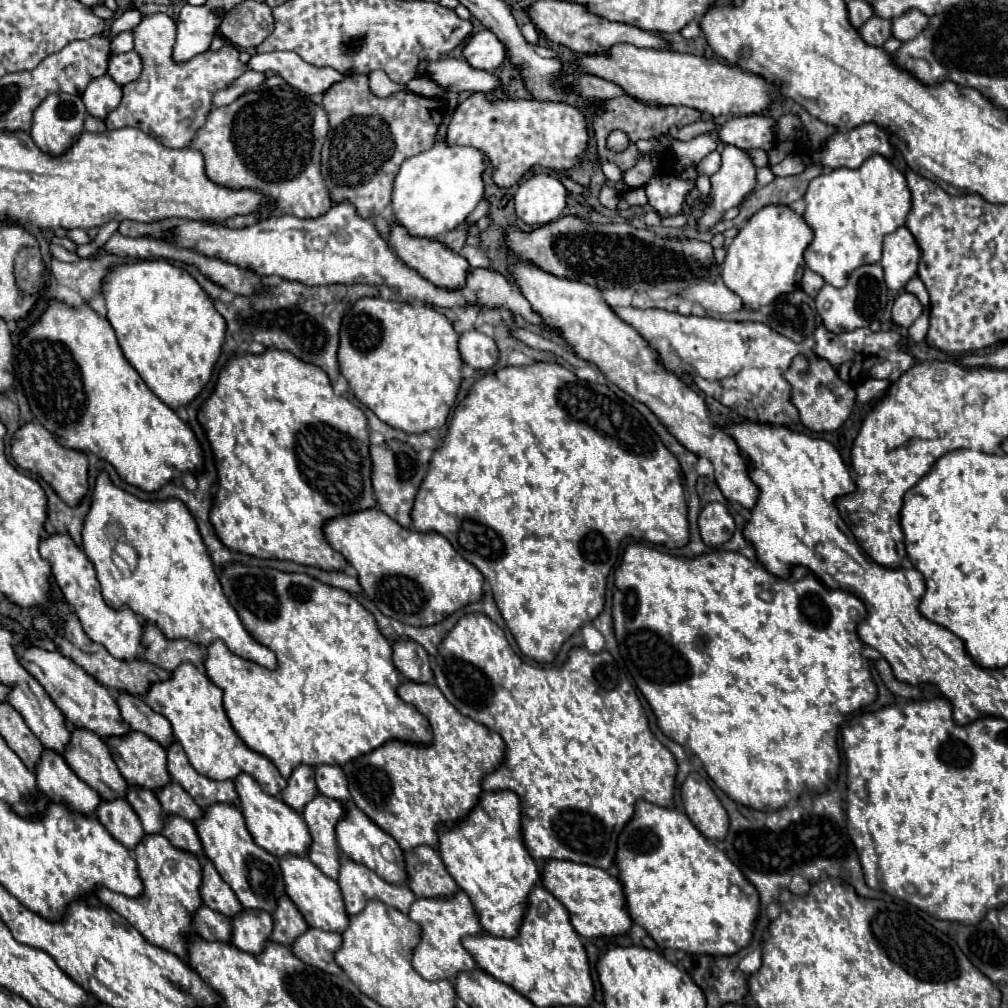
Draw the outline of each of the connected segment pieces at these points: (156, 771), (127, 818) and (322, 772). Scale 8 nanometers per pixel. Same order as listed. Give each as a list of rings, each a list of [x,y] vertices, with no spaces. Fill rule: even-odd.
[[[129,732],[123,738],[107,738],[105,744],[117,762],[119,772],[131,786],[155,792],[159,786],[171,782],[165,748],[145,734]]]
[[[123,798],[103,800],[97,808],[97,818],[109,830],[109,834],[127,850],[133,850],[145,836],[139,816]]]
[[[317,766],[315,768],[315,780],[317,788],[323,796],[329,796],[333,800],[347,802],[351,800],[349,788],[347,788],[347,778],[339,766]]]

